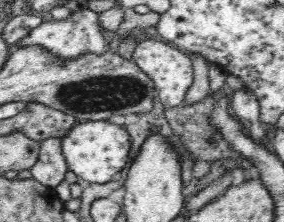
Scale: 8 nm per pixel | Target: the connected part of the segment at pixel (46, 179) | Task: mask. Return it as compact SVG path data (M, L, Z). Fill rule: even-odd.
M58 137L41 142L37 163L30 171L33 178L50 188L56 188L65 179L68 167L61 153L61 140Z

